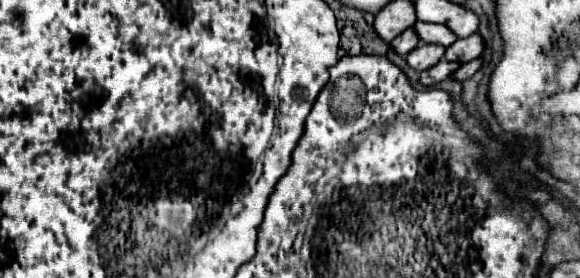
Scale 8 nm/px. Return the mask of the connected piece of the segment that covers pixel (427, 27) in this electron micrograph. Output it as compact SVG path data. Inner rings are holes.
M415 22L413 24L417 36L421 42L425 44L439 44L439 46L451 46L457 36L453 32L449 32L449 28L443 28L441 24L425 24L425 22Z

